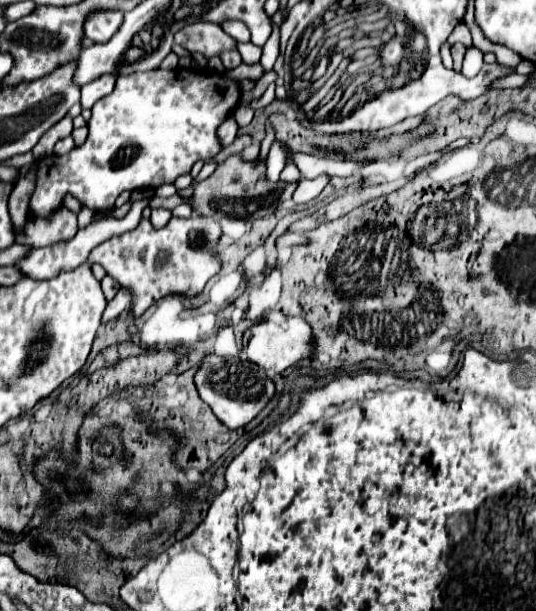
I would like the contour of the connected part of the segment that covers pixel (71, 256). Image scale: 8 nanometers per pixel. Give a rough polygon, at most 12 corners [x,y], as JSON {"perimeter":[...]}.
{"perimeter":[[150,197],[122,219],[100,219],[70,243],[32,249],[16,265],[30,279],[52,279],[88,261],[112,235],[138,227]]}

